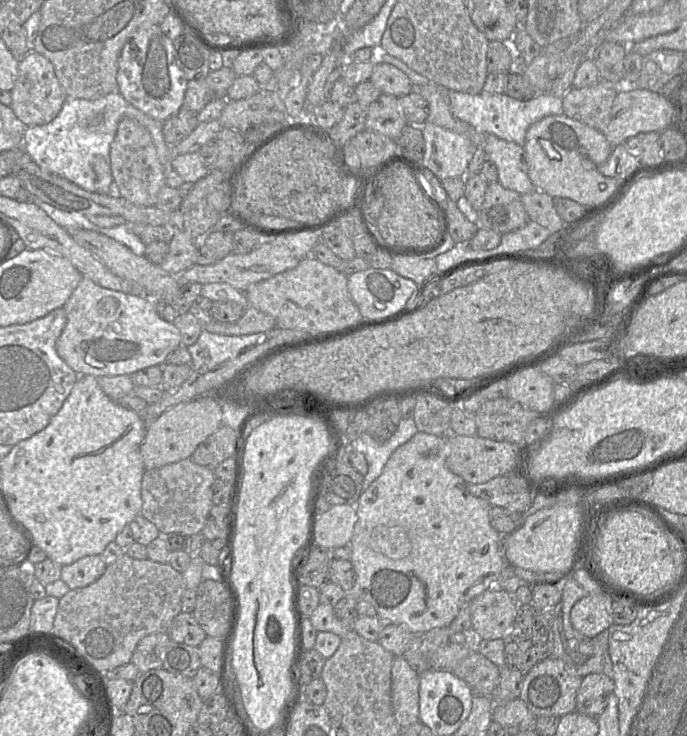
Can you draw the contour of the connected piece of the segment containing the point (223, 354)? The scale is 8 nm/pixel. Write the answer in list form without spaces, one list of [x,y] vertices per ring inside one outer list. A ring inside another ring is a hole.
[[[202,329],[198,340],[193,345],[187,347],[192,357],[193,370],[198,372],[211,371],[220,364],[236,358],[242,352],[249,349],[250,347],[256,344],[263,343],[265,341],[265,338],[266,338],[266,333],[264,332],[247,334],[247,335],[221,335],[221,334],[211,333],[206,329]],[[202,350],[208,351],[207,357],[201,356]]]

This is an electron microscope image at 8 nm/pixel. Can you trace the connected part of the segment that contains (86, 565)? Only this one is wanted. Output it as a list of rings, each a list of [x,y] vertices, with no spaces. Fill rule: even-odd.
[[[101,555],[85,556],[62,566],[60,579],[70,589],[82,588],[95,582],[104,573],[106,566]]]

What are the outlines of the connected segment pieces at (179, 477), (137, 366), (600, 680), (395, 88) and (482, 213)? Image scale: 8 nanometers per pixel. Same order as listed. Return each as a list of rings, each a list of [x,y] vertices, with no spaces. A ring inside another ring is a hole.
[[[191,458],[145,470],[141,484],[140,514],[157,527],[161,536],[171,533],[191,536],[200,533],[214,506],[212,485],[215,480],[214,469],[196,464]]]
[[[87,277],[63,306],[67,322],[56,341],[58,355],[79,376],[130,375],[138,370],[166,363],[168,355],[181,345],[181,333],[173,324],[162,319],[156,311],[154,301],[145,295],[134,295],[101,287]]]
[[[603,673],[583,676],[576,697],[576,711],[597,717],[606,707],[613,689],[612,676]]]
[[[376,61],[370,81],[384,94],[400,97],[410,93],[414,85],[410,78],[396,66]]]
[[[498,181],[488,184],[484,202],[477,212],[478,223],[474,224],[502,235],[524,227],[530,220],[521,195],[506,189]]]

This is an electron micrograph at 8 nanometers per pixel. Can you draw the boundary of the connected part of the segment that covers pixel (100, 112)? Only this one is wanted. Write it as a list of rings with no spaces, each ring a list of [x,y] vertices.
[[[119,91],[96,100],[67,97],[59,114],[46,125],[29,126],[22,147],[44,171],[61,176],[89,192],[96,192],[97,176],[92,167],[96,156],[110,161],[110,146],[120,120],[132,118],[145,127],[151,135],[158,158],[163,167],[172,162],[172,149],[163,136],[163,122],[146,115],[127,102]]]

